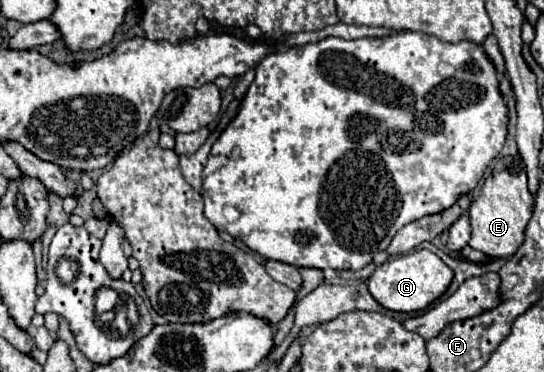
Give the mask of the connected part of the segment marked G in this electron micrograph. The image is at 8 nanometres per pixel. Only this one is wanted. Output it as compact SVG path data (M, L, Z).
M414 249L408 255L390 259L376 267L376 271L368 279L368 289L372 297L390 311L422 311L430 303L434 303L440 295L446 293L450 287L450 281L454 277L454 271L432 251L428 249Z

